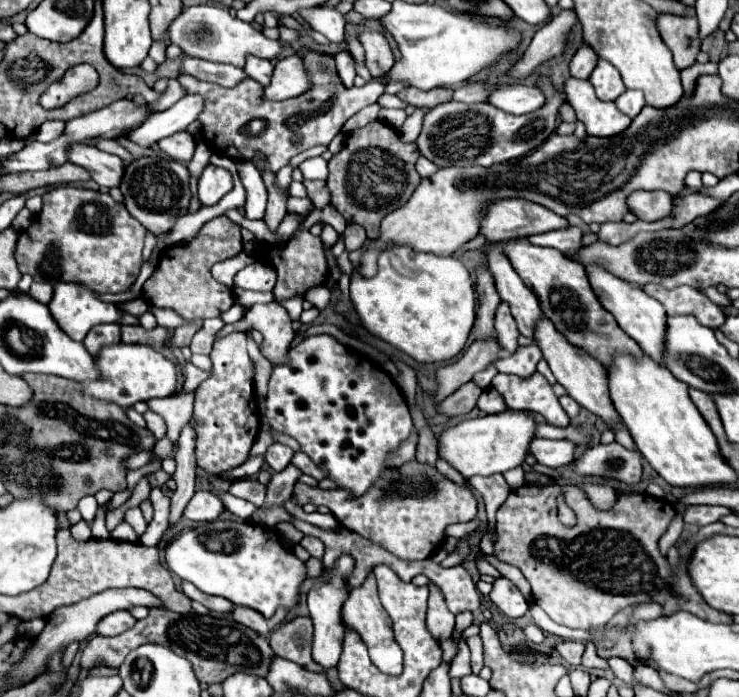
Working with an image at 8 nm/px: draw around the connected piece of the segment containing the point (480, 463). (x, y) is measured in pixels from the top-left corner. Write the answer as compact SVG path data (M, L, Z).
M507 411L501 415L485 415L477 419L467 419L443 431L439 439L439 453L463 477L505 473L525 463L527 455L531 453L529 445L535 437L535 427L537 427L537 421L533 419L533 415L525 411Z

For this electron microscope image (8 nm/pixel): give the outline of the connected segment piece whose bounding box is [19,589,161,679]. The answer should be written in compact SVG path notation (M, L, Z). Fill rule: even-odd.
M109 589L109 591L101 591L97 595L91 595L89 599L83 599L81 603L73 603L69 607L59 607L55 609L49 617L47 617L47 625L45 629L41 631L41 635L37 637L35 645L27 651L27 657L19 663L19 671L23 671L21 675L27 675L27 679L31 679L33 675L37 675L39 671L45 669L45 663L47 659L61 651L63 647L67 647L71 641L85 641L87 637L91 637L95 633L95 627L97 623L113 613L113 611L119 611L119 609L129 609L129 607L135 607L135 605L145 605L145 607L159 607L161 601L155 599L155 595L151 595L149 591L143 591L143 589Z

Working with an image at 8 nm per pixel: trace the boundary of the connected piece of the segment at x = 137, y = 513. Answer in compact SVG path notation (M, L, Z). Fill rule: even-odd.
M139 507L127 509L127 513L125 513L125 521L127 521L135 531L137 531L137 535L143 535L143 533L145 533L145 529L147 529L147 523L145 523L143 513L141 513L141 509L139 509Z

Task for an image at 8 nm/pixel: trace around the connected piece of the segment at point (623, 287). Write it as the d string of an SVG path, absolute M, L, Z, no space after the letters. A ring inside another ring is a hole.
M583 263L585 271L587 271L587 279L591 283L591 289L595 291L599 303L615 317L615 321L619 323L619 327L639 343L639 347L657 363L663 363L663 339L665 339L665 307L661 303L657 303L653 297L645 295L645 291L641 291L641 287L631 285L625 279L613 277L611 271L607 271L603 265L599 263Z

